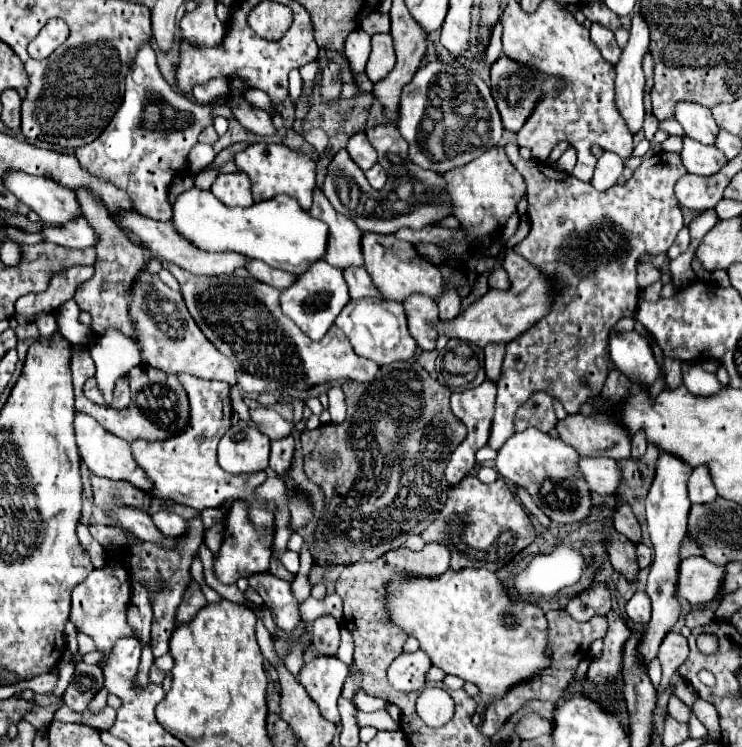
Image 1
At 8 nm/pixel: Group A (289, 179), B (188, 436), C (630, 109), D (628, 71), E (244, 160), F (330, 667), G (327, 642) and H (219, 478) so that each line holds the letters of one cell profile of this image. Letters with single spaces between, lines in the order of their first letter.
A E
B H
C D
F
G

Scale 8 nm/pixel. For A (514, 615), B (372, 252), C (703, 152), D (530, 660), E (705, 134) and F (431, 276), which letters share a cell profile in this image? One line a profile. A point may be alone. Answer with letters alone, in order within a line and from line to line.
A D
B F
C
E

